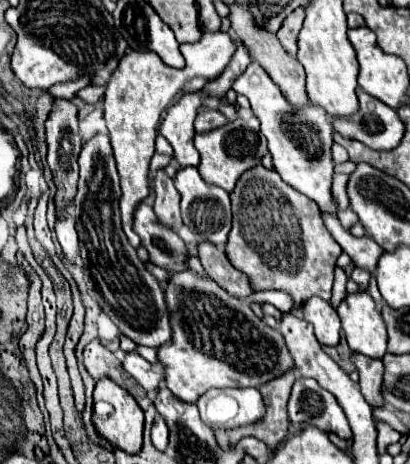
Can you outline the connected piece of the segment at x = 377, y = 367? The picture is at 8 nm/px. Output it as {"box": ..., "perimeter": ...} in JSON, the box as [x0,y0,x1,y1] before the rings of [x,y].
{"box":[352,352,384,406],"perimeter":[[[352,352],[352,362],[360,374],[360,390],[370,406],[382,406],[382,396],[380,396],[380,384],[382,384],[382,374],[384,366],[380,358],[364,358],[364,354]]]}

